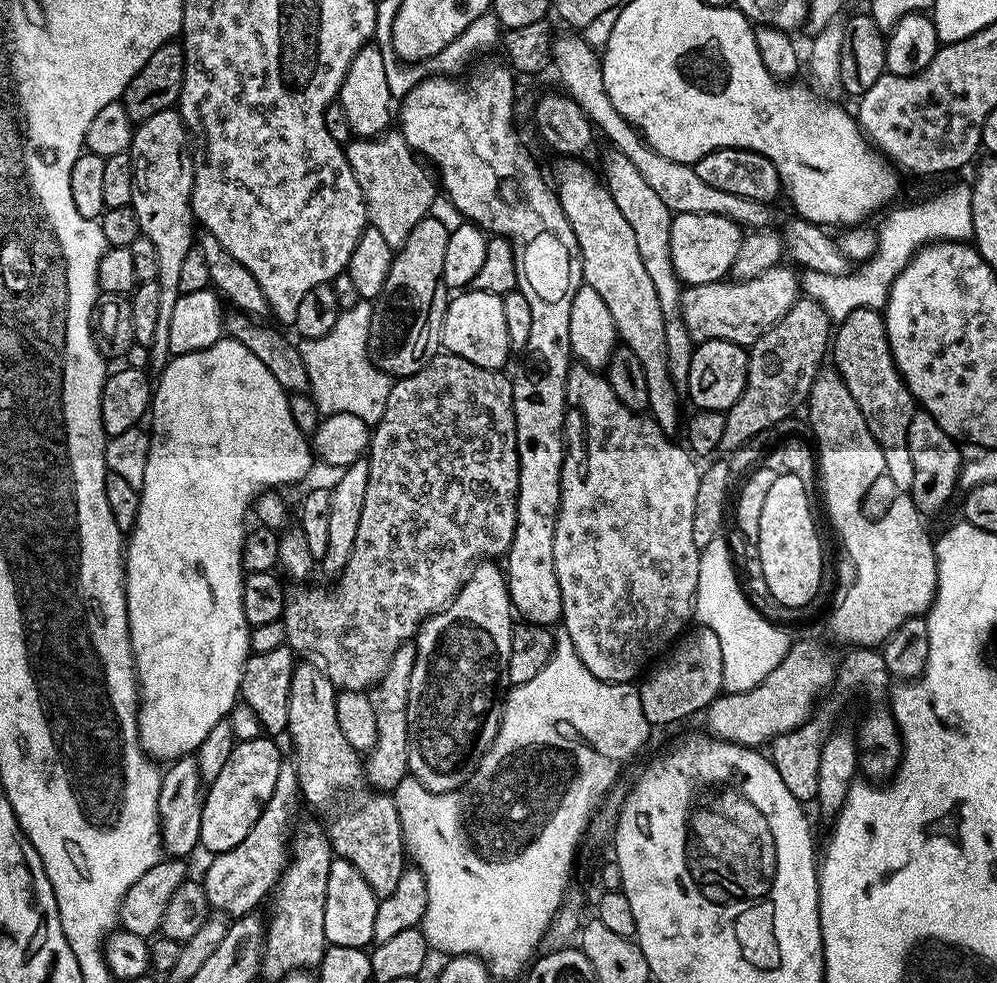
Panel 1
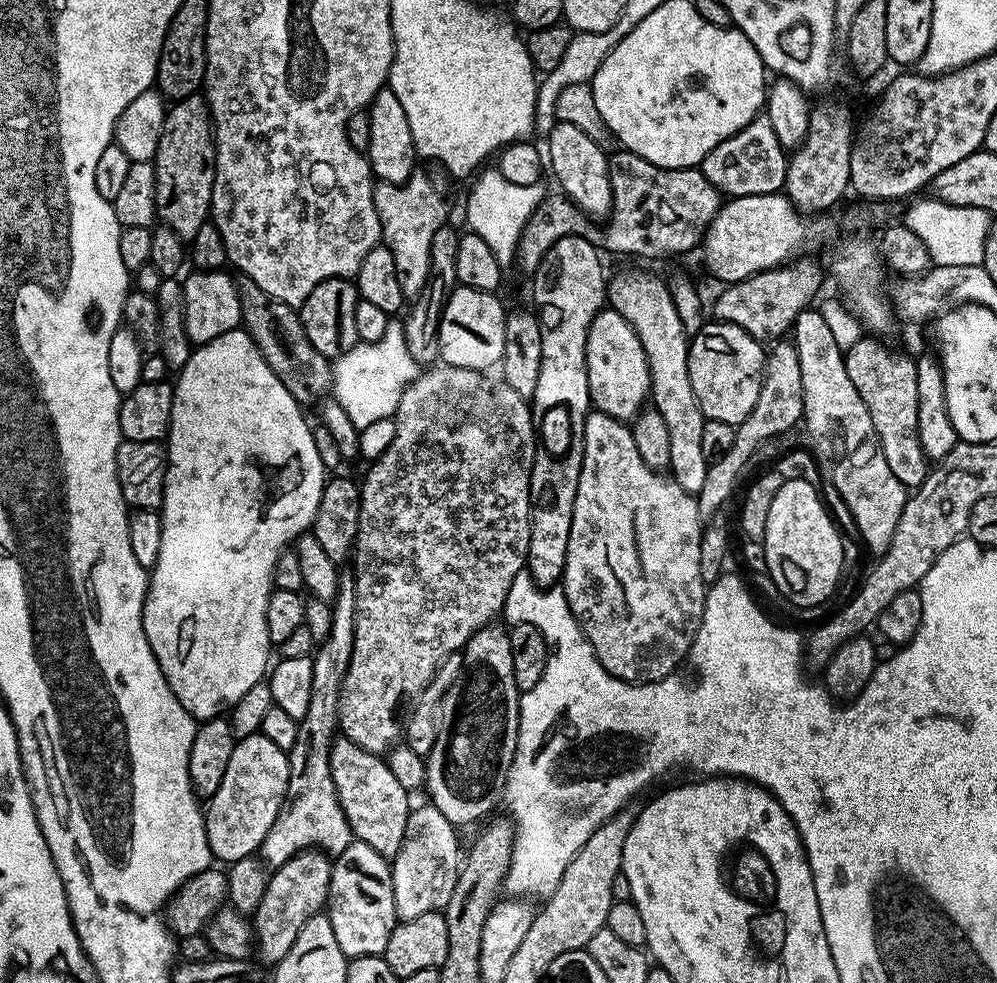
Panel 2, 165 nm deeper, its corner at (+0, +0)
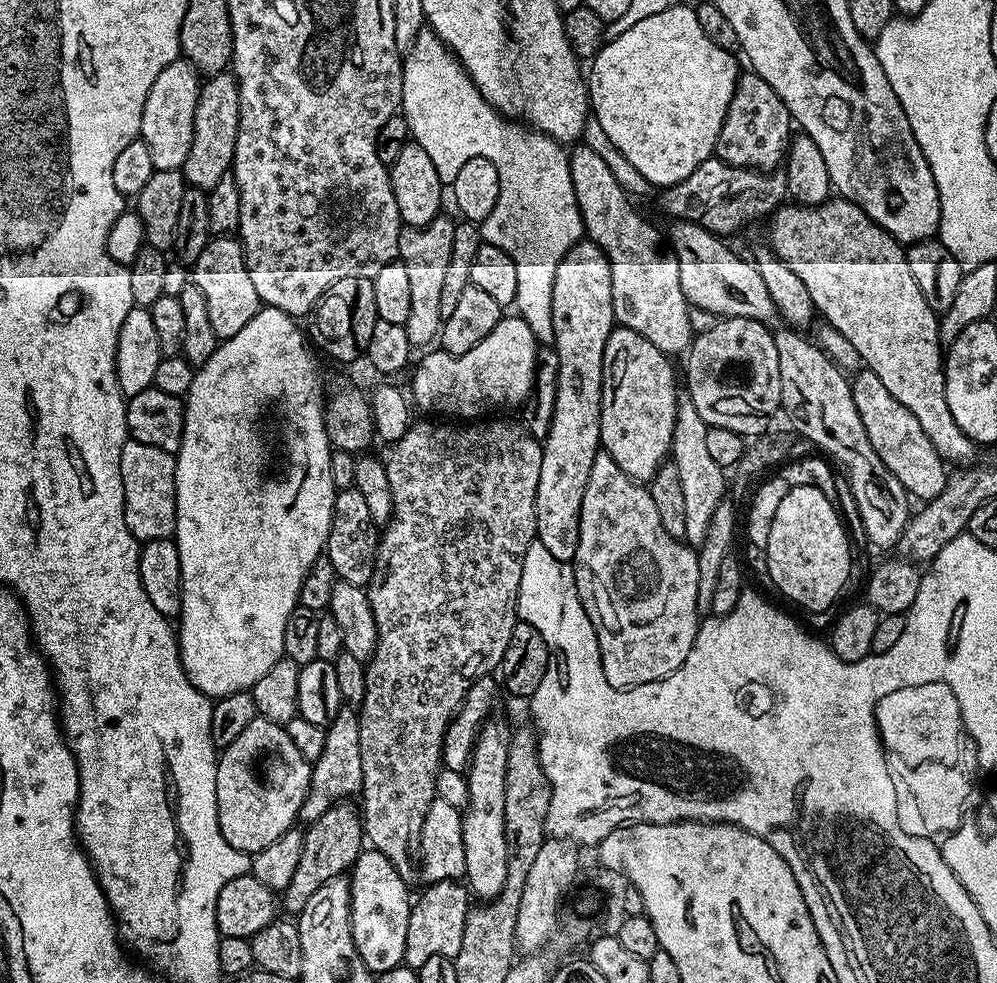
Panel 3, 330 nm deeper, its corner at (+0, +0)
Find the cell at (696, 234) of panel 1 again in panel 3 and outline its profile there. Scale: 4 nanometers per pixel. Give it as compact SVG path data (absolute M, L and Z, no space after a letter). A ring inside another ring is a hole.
M830 198L824 204L819 204L813 208L805 208L803 204L785 203L772 213L770 223L772 225L768 228L769 241L767 240L767 243L775 252L776 257L782 262L786 262L786 266L790 266L790 270L794 270L794 274L798 274L798 278L802 278L806 290L810 290L810 298L814 302L817 313L821 317L825 316L828 319L825 321L831 328L838 330L838 334L842 334L842 338L846 338L846 342L850 342L850 346L854 346L854 350L858 350L867 371L878 374L882 386L886 386L886 390L890 390L890 394L894 394L894 398L898 398L898 402L902 402L902 406L906 406L906 410L910 410L910 414L914 414L914 418L918 418L922 430L926 430L926 438L930 438L930 442L934 442L934 450L938 450L938 454L944 461L949 465L956 464L952 466L971 465L977 459L978 445L976 441L970 439L964 433L958 426L958 422L954 422L954 414L950 414L950 406L946 402L946 390L944 389L944 362L946 356L940 346L938 314L928 305L926 298L922 298L922 290L918 290L918 282L914 282L914 274L910 274L910 262L908 261L905 245L894 239L886 230L882 230L882 226L875 224L857 204L843 198Z

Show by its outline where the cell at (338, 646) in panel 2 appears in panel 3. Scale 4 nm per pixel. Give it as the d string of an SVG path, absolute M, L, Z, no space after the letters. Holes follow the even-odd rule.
M341 706L336 717L324 729L326 746L322 754L312 764L312 777L306 798L300 807L299 819L311 822L322 818L326 810L334 805L347 801L364 787L362 774L362 746L360 745L360 718L355 708Z

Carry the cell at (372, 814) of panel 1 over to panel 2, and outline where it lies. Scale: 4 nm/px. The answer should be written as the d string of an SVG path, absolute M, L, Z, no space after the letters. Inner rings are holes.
M343 738L332 742L330 774L334 778L338 802L346 814L346 822L350 822L353 837L366 842L366 846L378 850L378 854L391 862L398 850L402 850L406 834L410 811L409 789L404 788L398 778L394 778L383 755L362 750L362 746Z

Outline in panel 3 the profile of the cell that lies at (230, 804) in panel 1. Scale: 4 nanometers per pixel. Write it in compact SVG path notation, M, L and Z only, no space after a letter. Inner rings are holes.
M257 716L246 730L242 730L242 734L238 734L235 742L230 742L230 746L219 753L216 761L216 805L222 838L226 838L234 850L249 854L270 846L274 838L286 834L297 823L311 777L312 764L298 754L294 742L290 742L287 727Z

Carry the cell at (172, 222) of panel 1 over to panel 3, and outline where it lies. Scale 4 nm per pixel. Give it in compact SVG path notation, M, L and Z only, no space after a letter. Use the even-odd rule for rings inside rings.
M229 70L207 77L200 85L198 106L194 110L194 138L190 142L190 152L186 154L182 169L185 181L191 187L207 190L218 186L218 178L229 175L238 138L239 117L240 99L236 75Z

